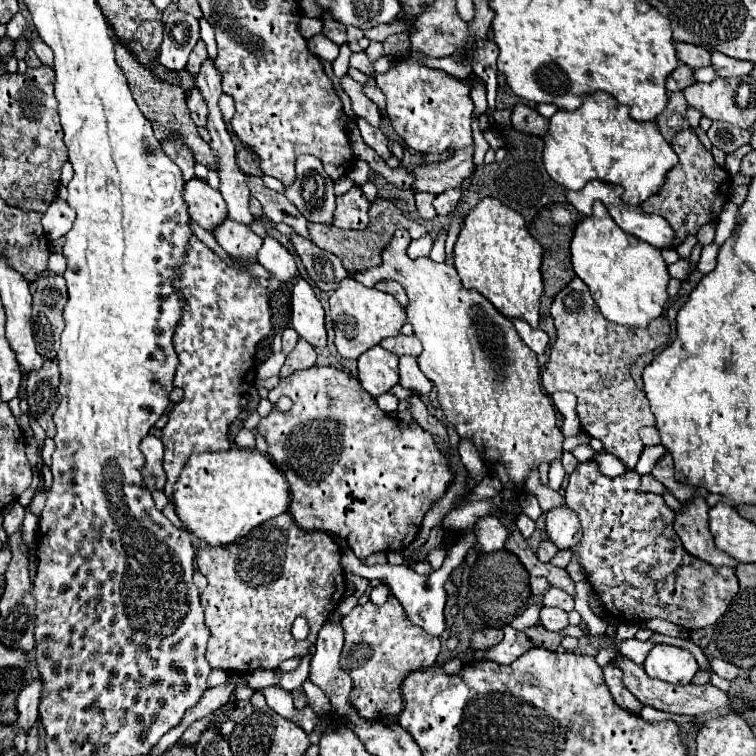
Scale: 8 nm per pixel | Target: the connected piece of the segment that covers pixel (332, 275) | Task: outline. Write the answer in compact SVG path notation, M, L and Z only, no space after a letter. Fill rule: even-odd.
M298 233L290 235L290 241L292 241L302 265L306 267L310 279L322 291L334 291L338 287L340 279L348 277L348 271L342 267L340 259L336 255L332 255L330 251L322 251L310 239L306 239Z

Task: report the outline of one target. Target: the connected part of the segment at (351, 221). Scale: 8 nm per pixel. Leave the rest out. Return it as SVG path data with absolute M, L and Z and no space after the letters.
M352 187L336 197L336 211L332 223L340 229L366 229L368 227L368 199L360 187Z

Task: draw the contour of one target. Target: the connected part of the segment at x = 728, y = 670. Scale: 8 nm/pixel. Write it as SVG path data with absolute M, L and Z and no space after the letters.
M710 659L710 665L712 665L712 671L716 675L720 675L720 677L724 677L728 681L732 681L732 679L736 679L740 675L740 669L736 665L730 665L730 663L722 661L722 659Z

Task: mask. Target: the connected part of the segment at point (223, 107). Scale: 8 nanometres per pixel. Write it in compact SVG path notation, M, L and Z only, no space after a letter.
M222 93L222 95L220 95L220 101L218 101L218 107L220 107L220 111L222 111L224 121L228 123L228 121L232 119L232 115L234 115L234 99L228 97L228 93Z

